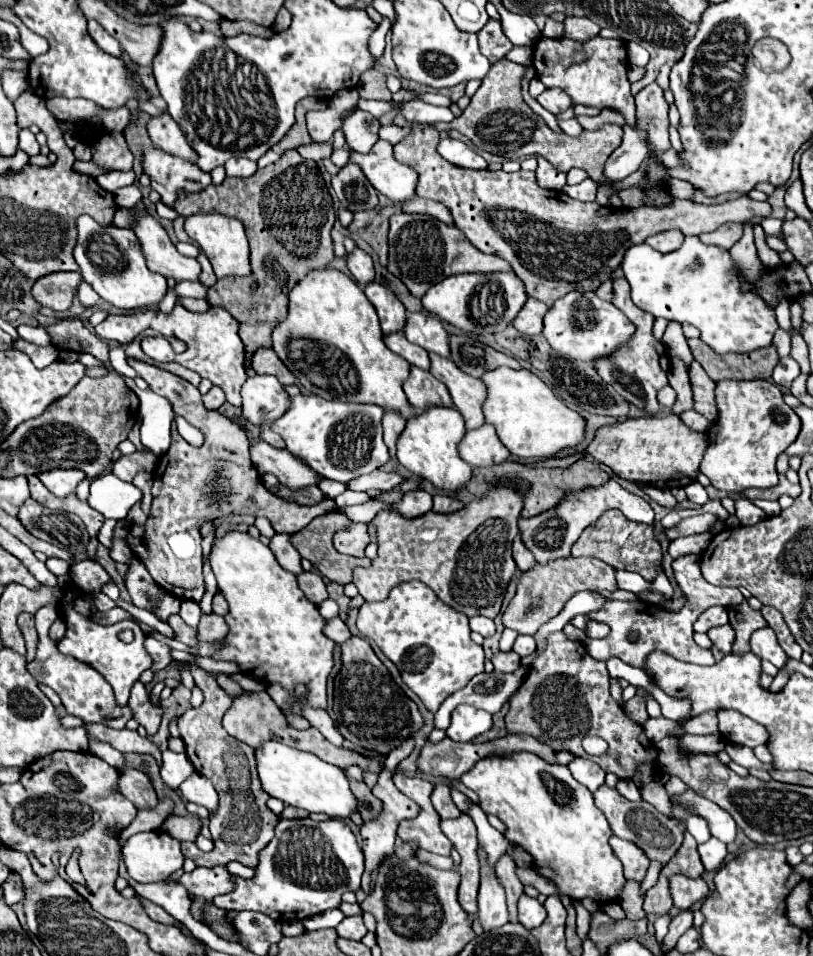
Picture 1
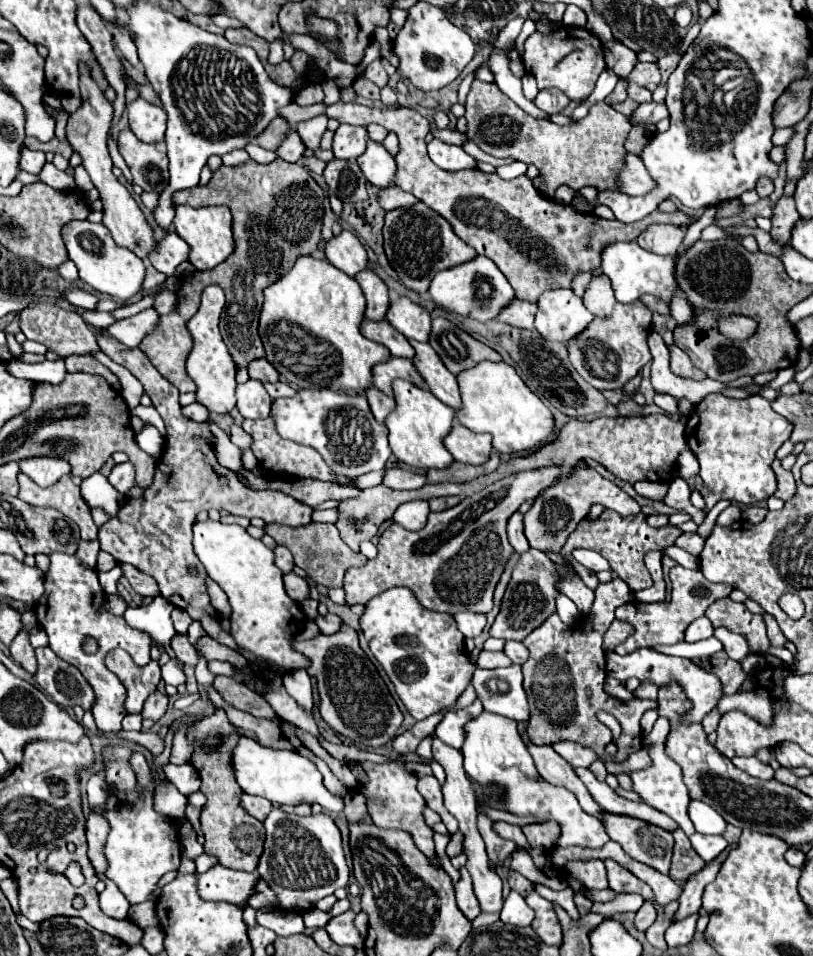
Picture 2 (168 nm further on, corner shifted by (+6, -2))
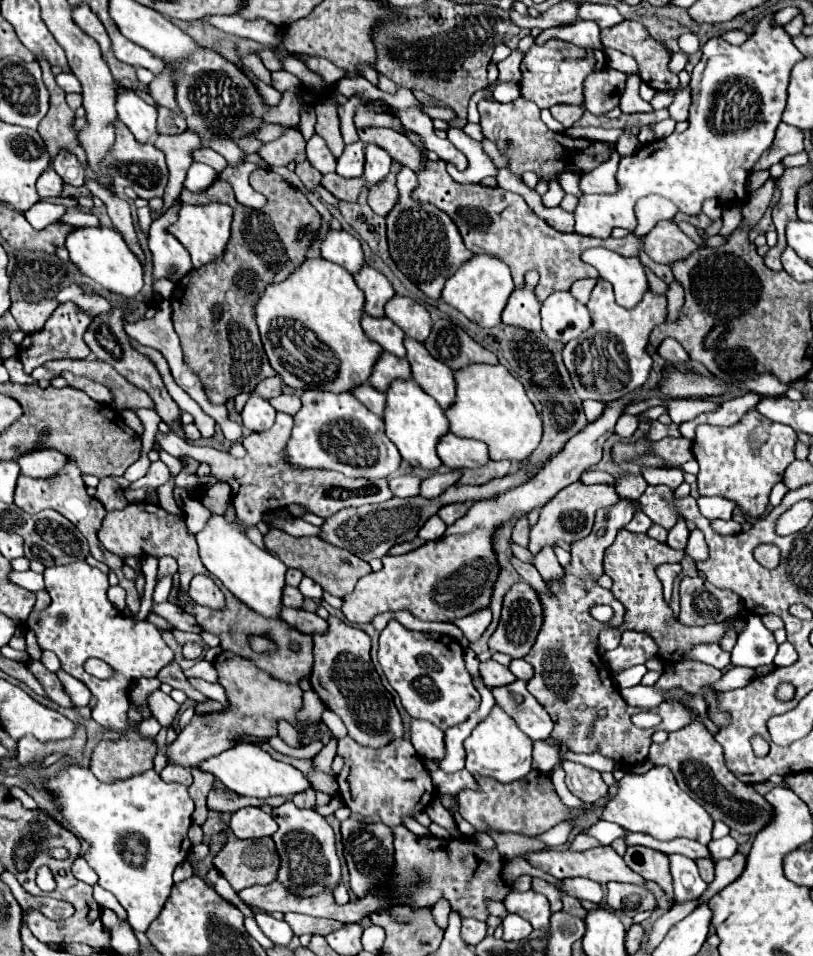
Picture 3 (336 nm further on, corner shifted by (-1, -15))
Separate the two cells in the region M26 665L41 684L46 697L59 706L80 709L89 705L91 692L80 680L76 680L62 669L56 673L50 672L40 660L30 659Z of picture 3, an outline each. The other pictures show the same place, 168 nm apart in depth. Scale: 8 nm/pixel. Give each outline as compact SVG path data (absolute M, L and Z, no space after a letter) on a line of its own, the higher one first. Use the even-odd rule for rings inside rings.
M30 659L26 665L41 684L46 697L49 697L50 700L53 700L53 702L56 702L61 707L72 708L73 703L68 698L67 693L64 692L63 685L61 685L56 673L50 672L46 666L41 664L40 660Z
M59 669L56 675L59 677L61 685L63 685L64 692L67 693L68 698L73 703L72 708L80 709L89 705L91 692L86 684L80 682L80 680L76 680L76 678L70 676L62 669Z

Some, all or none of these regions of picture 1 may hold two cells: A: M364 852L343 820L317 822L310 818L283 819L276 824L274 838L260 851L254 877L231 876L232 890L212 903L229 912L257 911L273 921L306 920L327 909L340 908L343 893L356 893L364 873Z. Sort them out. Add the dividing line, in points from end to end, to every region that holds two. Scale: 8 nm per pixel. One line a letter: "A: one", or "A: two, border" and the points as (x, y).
A: one

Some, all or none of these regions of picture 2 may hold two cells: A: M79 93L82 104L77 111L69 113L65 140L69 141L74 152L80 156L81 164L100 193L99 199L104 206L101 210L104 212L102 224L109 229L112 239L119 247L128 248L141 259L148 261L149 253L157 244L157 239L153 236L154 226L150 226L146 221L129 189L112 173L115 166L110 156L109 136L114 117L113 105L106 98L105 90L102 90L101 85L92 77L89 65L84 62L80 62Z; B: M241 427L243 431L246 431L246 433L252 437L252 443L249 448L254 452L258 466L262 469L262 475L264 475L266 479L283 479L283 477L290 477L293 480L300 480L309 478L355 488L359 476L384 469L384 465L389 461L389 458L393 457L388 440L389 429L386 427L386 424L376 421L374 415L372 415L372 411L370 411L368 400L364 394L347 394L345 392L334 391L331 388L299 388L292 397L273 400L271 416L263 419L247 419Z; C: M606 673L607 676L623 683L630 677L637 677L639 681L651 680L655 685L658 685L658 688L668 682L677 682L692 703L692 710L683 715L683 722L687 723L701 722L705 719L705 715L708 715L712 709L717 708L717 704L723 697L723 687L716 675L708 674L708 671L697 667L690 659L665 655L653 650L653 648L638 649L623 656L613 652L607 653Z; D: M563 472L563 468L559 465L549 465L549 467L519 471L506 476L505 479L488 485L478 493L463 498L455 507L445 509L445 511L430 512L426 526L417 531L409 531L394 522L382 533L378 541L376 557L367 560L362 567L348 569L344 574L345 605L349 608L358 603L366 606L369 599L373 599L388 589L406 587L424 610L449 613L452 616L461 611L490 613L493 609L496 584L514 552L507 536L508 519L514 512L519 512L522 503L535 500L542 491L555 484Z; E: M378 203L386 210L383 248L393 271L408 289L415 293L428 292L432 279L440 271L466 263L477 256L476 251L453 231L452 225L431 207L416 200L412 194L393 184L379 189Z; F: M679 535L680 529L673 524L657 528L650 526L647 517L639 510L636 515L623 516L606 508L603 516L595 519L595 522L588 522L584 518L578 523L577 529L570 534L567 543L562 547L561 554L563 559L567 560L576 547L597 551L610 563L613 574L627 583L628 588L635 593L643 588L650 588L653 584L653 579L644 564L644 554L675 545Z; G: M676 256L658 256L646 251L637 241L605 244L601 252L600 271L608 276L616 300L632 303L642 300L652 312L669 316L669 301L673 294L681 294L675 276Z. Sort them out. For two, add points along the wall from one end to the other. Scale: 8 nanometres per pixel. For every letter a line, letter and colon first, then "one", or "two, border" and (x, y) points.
A: one
B: two, border (271, 415), (275, 429), (281, 436), (311, 446), (336, 472), (356, 478)
C: one
D: one
E: two, border (419, 202), (402, 206), (386, 211)
F: one
G: two, border (641, 299), (640, 297), (644, 293), (650, 293), (668, 302)

